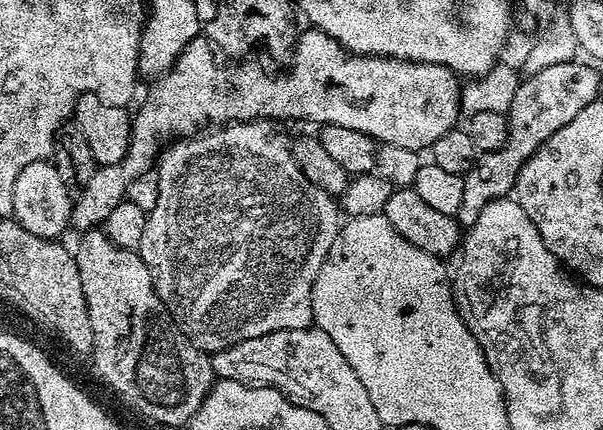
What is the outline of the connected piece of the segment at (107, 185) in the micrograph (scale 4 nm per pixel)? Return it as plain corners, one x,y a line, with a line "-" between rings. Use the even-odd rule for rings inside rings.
309,27
298,36
297,44
291,50
291,60
288,62
285,77
272,77
267,70
261,65
237,65
241,63
229,63
224,69
219,62
213,58
215,49
212,44
204,36
198,35
194,37
190,45
185,46
185,50
177,56
177,62
168,69
166,73
156,78
153,90
149,93
149,98
141,105
138,113
132,114
133,130
131,131
131,143
127,147
127,155
123,155
123,159
114,165
102,165
96,171
91,179
91,183
87,183
87,187
83,187
83,191
76,194
73,203
73,215
71,218
72,228
77,231
88,231
104,226
105,220
111,215
111,211
115,211
115,207
120,201
126,200
129,188
136,183
140,177
150,176
154,172
155,166
158,164
159,158
163,152
163,144
161,141
168,142
170,139
188,139
194,135
200,134
202,131
208,130
210,127
220,127
222,125
235,125
243,121
256,121
258,119
268,119
274,123
282,123
281,121
317,121
318,126
338,125
339,127
351,127
351,131
363,131
366,135
373,138
374,141
381,145
394,145
395,147
407,147
418,151
428,150
435,143
435,139
439,139
439,135
447,135
447,131
451,131
457,124
457,116
463,113
462,108
462,90
463,85
457,81
458,74
448,69
446,65
432,65
431,63
423,63
422,61
400,61
397,57
370,57
368,55
354,55
349,50
344,49
339,42
331,35
327,35
322,29

